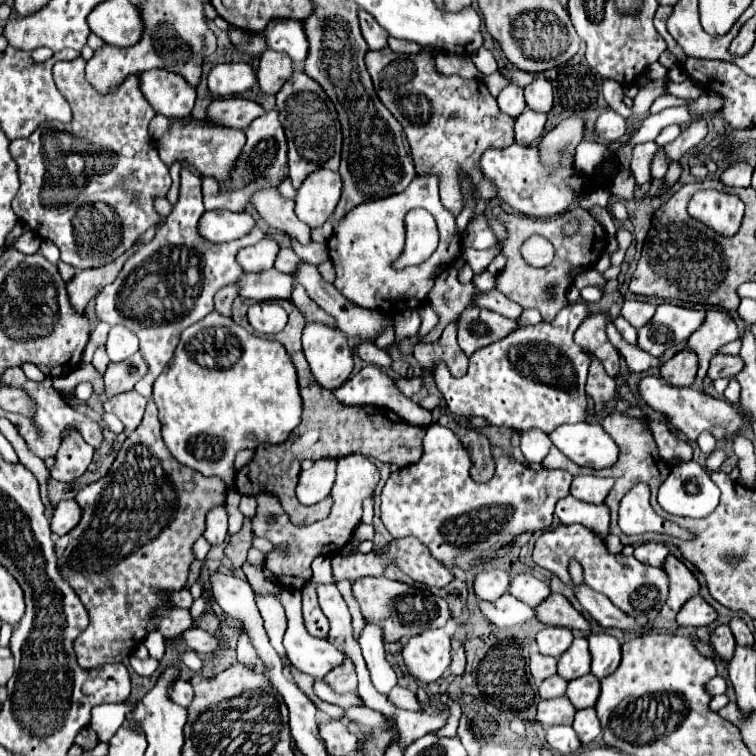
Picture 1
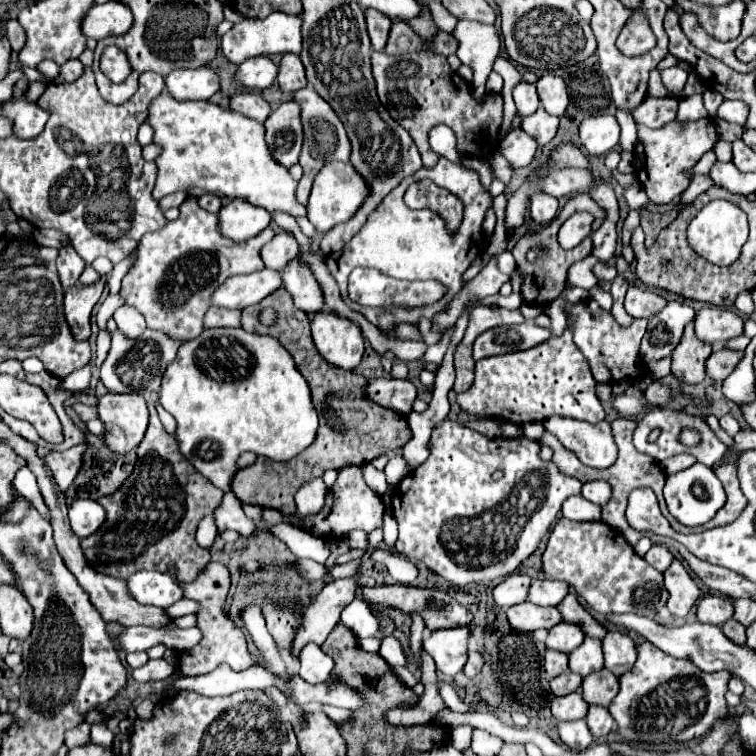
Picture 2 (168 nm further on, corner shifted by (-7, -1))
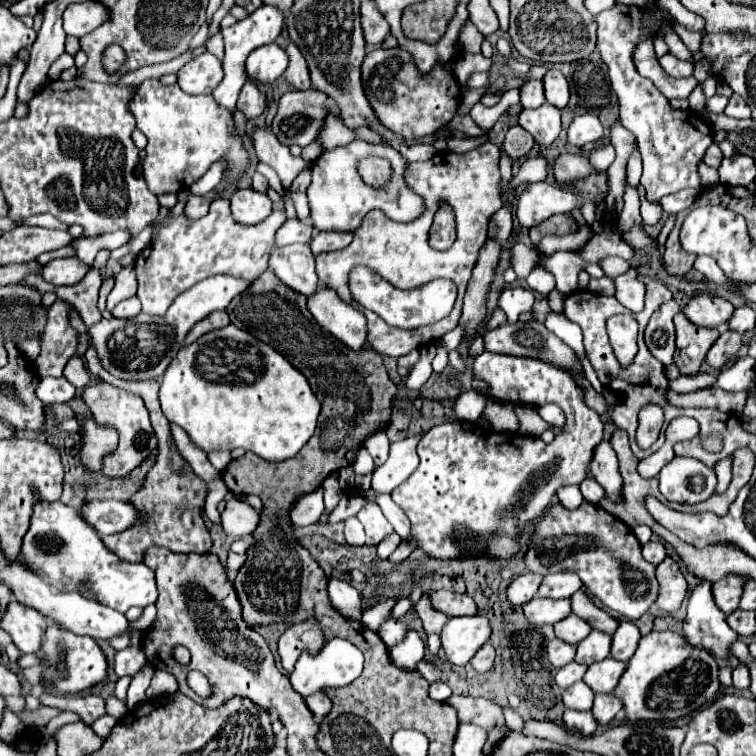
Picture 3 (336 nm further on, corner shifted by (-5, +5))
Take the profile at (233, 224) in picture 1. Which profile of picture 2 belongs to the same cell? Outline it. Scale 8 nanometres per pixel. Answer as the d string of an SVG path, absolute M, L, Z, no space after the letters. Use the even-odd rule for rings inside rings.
M244 199L228 201L220 209L218 217L222 235L234 241L246 241L272 223L272 215L268 211L252 203L244 203Z

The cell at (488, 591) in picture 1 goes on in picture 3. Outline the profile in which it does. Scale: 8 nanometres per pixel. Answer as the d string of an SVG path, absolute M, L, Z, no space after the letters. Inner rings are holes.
M526 573L526 575L520 575L520 577L512 579L508 589L506 589L508 601L512 605L518 605L518 607L524 605L526 601L530 601L536 595L540 581L542 581L542 577L538 577L534 573Z

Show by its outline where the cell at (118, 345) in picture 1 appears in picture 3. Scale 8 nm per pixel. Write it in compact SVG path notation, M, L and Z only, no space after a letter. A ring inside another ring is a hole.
M130 297L112 309L112 315L118 319L130 319L130 317L136 317L138 313L140 313L140 305L136 297Z

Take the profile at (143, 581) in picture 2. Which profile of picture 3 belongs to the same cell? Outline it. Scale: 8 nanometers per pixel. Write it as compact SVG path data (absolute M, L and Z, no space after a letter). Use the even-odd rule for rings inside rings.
M40 501L34 505L22 553L32 569L40 569L50 577L54 589L76 591L80 583L88 583L102 605L108 605L120 613L126 613L130 607L148 607L158 599L154 571L144 563L120 561L102 545L98 533L82 521L80 513L60 501Z

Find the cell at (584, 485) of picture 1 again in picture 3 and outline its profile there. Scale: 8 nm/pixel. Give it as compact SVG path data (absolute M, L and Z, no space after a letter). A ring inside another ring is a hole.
M586 477L586 479L580 483L580 491L582 491L584 499L590 501L590 503L598 503L598 501L606 495L604 489L602 489L602 485L600 485L594 477Z

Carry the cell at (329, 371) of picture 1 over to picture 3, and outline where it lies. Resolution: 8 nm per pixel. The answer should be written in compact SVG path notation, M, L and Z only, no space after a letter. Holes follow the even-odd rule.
M322 289L308 297L308 309L318 325L342 341L348 349L358 351L366 341L366 319L332 289Z

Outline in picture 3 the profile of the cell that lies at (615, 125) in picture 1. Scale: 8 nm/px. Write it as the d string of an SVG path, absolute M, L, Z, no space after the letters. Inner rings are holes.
M584 113L578 115L568 129L568 141L576 147L582 147L590 141L596 141L604 135L604 127L600 123L600 119L594 113Z

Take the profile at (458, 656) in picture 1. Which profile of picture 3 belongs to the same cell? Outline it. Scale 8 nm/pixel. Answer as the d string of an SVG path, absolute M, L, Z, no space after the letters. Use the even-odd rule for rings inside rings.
M484 643L476 655L472 657L472 667L478 671L478 673L486 673L492 669L492 663L494 663L494 647L490 643Z

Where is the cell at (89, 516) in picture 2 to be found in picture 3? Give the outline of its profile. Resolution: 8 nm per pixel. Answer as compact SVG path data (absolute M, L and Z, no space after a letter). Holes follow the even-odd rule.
M114 499L84 501L80 515L88 525L92 525L98 531L100 537L120 533L122 529L128 529L138 521L138 513L130 503Z

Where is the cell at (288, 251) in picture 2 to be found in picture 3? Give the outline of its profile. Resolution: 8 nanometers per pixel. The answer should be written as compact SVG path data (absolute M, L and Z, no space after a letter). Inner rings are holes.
M288 219L278 231L276 231L276 247L286 247L292 243L308 243L312 235L312 227L298 221L298 219Z

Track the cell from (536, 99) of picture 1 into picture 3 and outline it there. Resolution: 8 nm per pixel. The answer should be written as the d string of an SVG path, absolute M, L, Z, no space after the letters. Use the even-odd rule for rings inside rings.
M550 69L544 79L544 97L550 105L558 107L558 109L564 109L566 103L568 103L568 97L570 97L570 91L568 91L568 81L564 79L564 75L558 71L558 69Z

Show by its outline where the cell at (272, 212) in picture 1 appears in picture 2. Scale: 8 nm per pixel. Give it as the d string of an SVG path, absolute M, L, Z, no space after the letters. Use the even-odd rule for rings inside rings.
M166 91L152 101L146 123L154 129L152 141L162 149L154 161L158 167L152 191L154 199L176 191L190 195L214 193L220 197L246 199L270 213L280 209L294 217L306 215L306 207L296 201L298 183L268 151L262 123L210 101L176 101Z

